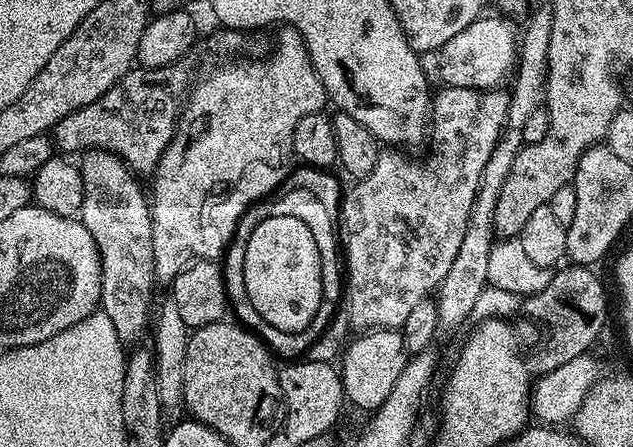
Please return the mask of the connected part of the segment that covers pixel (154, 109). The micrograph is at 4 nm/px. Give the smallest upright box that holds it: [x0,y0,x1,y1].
[51,63,190,174]

